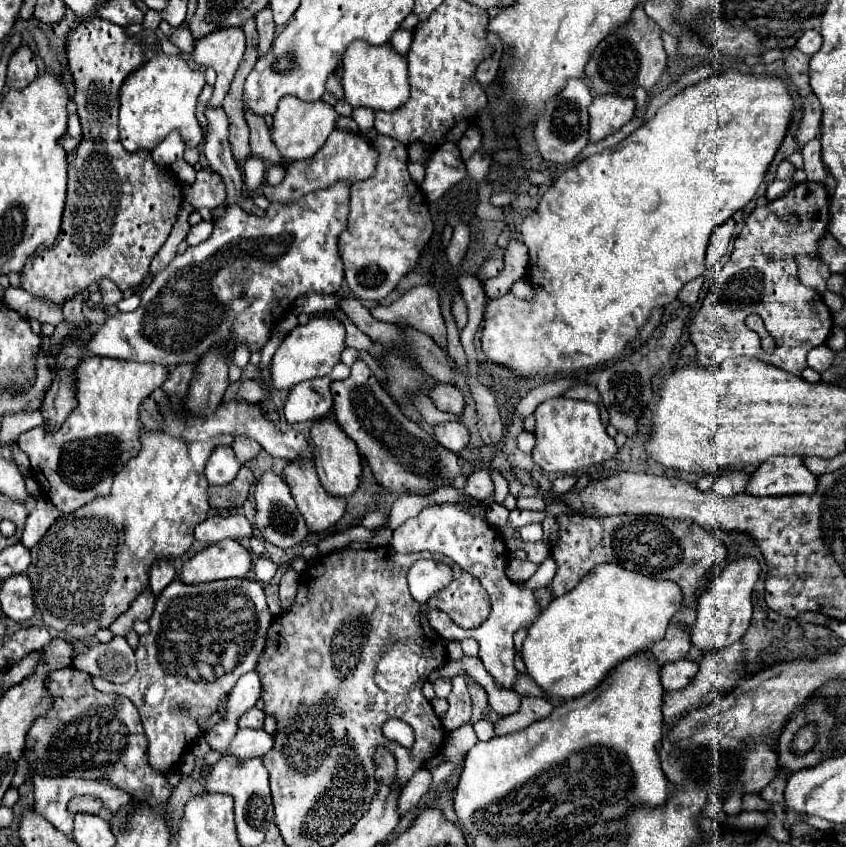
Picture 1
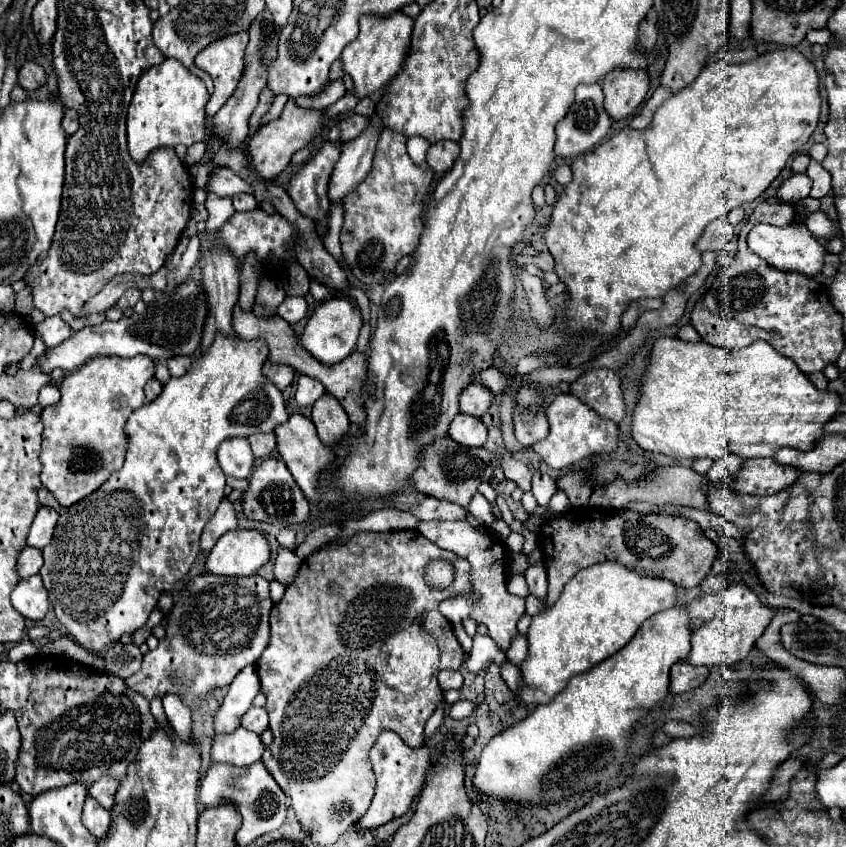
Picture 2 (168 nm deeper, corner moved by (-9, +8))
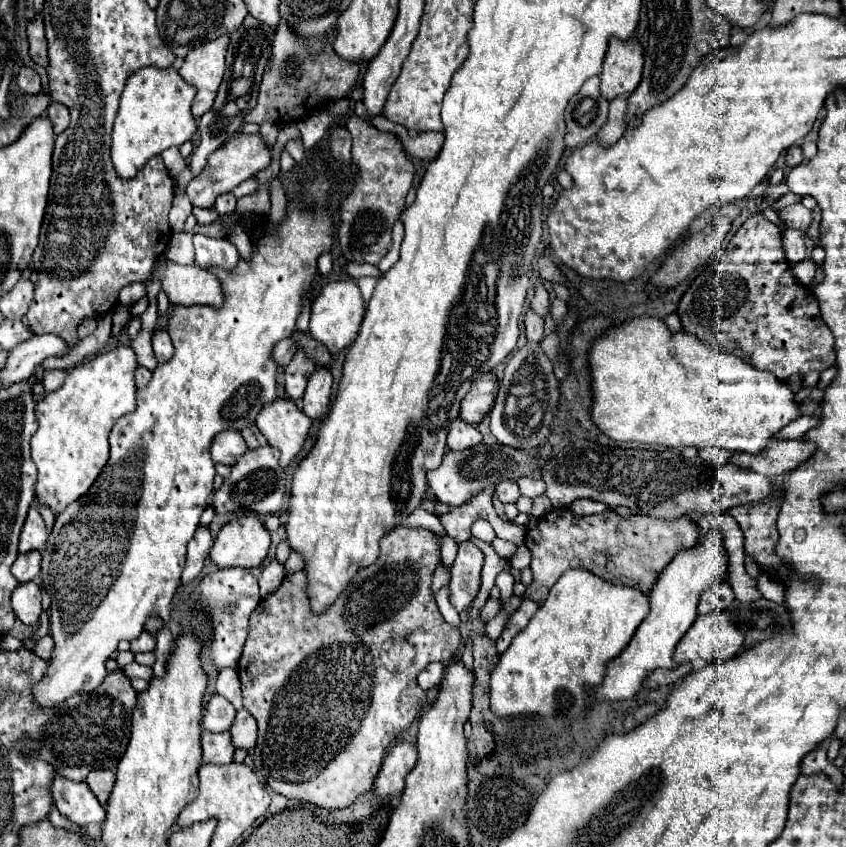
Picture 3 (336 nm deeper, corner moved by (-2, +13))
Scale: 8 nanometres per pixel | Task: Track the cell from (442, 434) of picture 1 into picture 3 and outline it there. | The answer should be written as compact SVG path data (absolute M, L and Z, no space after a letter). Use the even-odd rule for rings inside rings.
M461 419L453 421L449 435L447 435L447 447L455 449L455 451L469 449L481 441L483 441L483 435L477 431L477 427L469 425L467 421L461 421Z

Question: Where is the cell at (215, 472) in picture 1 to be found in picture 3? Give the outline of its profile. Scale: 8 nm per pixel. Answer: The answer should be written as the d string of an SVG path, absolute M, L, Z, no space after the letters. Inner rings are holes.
M221 431L219 435L215 435L213 445L211 445L211 457L215 463L223 463L223 465L235 465L237 457L241 457L247 451L247 445L241 437L241 433L237 431Z

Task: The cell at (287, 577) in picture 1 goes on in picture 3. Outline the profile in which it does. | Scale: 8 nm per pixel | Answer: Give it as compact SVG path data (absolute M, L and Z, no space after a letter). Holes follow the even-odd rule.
M271 559L269 565L263 569L263 573L259 577L261 597L267 597L269 593L273 593L281 585L283 579L285 579L285 567L283 567L283 563L279 563L277 559Z

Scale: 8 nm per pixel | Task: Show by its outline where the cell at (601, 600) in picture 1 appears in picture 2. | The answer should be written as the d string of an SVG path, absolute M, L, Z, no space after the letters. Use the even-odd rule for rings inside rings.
M602 562L580 570L572 578L572 582L564 586L564 592L560 594L556 604L536 614L528 628L528 656L520 666L524 688L520 688L520 696L516 696L516 702L524 706L550 702L558 692L566 688L572 676L588 672L592 666L616 654L630 642L630 638L638 632L644 620L674 606L676 602L678 602L676 586L658 578L640 576L628 568L622 568L618 562Z

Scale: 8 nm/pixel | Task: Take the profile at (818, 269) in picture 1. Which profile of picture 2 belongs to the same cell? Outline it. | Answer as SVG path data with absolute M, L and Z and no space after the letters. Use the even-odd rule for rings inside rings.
M756 224L748 234L748 248L778 270L796 270L804 276L816 276L824 266L824 246L820 246L804 224L788 224L784 228Z

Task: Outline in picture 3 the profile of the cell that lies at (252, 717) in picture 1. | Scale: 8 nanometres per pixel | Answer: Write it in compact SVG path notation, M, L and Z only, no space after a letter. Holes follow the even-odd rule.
M247 709L237 711L237 717L231 725L231 737L233 737L235 747L241 747L241 749L253 749L255 747L257 721Z

